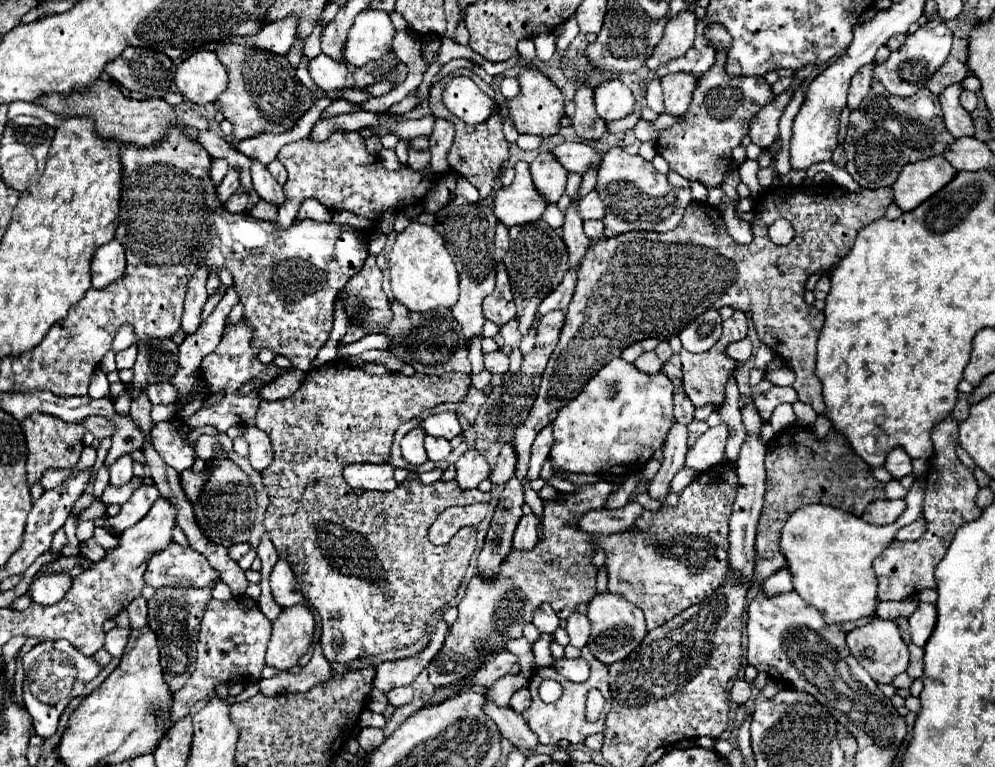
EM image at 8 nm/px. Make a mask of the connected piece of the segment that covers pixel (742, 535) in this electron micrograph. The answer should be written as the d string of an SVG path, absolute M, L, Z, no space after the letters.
M749 403L741 407L743 415L743 425L747 431L747 441L741 445L739 459L737 459L737 475L739 475L739 489L737 497L733 503L733 513L729 519L729 563L735 573L743 573L743 579L751 579L753 573L753 549L755 549L755 529L757 529L757 519L763 507L763 495L765 495L765 451L767 445L761 439L761 427L765 425L761 413L757 411L755 403Z

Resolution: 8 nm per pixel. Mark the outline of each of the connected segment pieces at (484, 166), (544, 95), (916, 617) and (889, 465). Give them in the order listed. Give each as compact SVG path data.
M449 75L449 77L443 79L443 81L439 81L439 83L431 89L429 106L436 118L447 119L447 121L451 121L451 123L455 125L455 141L453 141L453 147L449 149L449 155L447 155L451 169L455 169L463 179L467 179L471 185L475 185L477 191L479 191L479 195L481 195L481 199L485 199L485 197L491 195L493 185L495 185L495 179L497 179L497 175L499 175L503 163L509 159L509 143L507 143L507 139L503 137L503 133L501 133L501 119L503 119L503 113L501 113L499 107L495 107L493 113L491 113L491 117L489 117L487 121L479 123L479 125L469 125L469 123L459 121L453 113L447 111L447 107L443 105L442 101L443 89L445 89L445 85L447 85L447 81L449 81L451 77L453 77L453 75Z
M525 69L519 75L519 81L521 81L521 95L507 101L507 115L515 121L517 131L539 135L539 137L555 135L559 131L559 121L565 115L561 91L543 73L535 69Z
M919 603L915 613L909 617L909 633L911 633L911 643L917 647L923 647L935 627L937 621L937 611L933 603Z
M893 449L887 455L885 469L893 475L893 479L901 479L911 473L911 457L907 457L907 453L903 453L903 449Z

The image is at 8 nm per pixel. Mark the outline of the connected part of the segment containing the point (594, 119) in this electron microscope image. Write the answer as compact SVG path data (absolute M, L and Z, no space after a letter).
M583 83L575 91L575 115L571 117L575 133L585 141L597 141L605 135L605 121L595 111L595 99L593 99L593 87L589 83Z

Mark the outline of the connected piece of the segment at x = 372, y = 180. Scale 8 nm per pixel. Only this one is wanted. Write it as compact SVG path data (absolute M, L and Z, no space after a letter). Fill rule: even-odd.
M333 131L325 141L315 141L309 135L287 143L279 151L279 161L285 165L289 179L283 185L285 201L279 205L277 221L291 225L303 201L317 199L321 205L333 211L351 211L371 223L381 221L387 211L403 211L417 203L425 191L431 189L431 169L415 171L407 165L398 171L387 171L377 155L371 155L365 147L365 137L359 131Z

